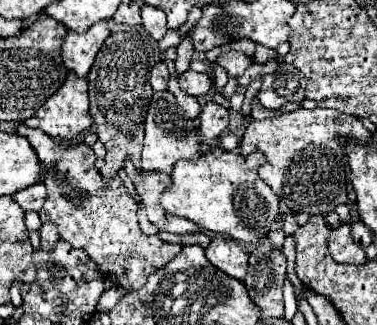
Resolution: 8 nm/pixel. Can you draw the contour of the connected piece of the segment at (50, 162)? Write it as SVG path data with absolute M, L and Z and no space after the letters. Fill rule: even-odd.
M23 122L17 126L17 132L31 142L43 170L47 170L43 172L47 198L43 208L39 210L41 220L53 222L59 228L63 242L69 242L73 248L87 252L105 278L115 276L117 286L125 288L127 292L139 290L147 284L147 278L151 276L151 272L155 272L155 268L161 268L179 254L179 244L163 242L159 236L147 236L139 230L135 200L131 198L119 176L115 176L111 184L103 180L103 176L95 168L95 154L87 144L57 144L45 132L29 128Z

